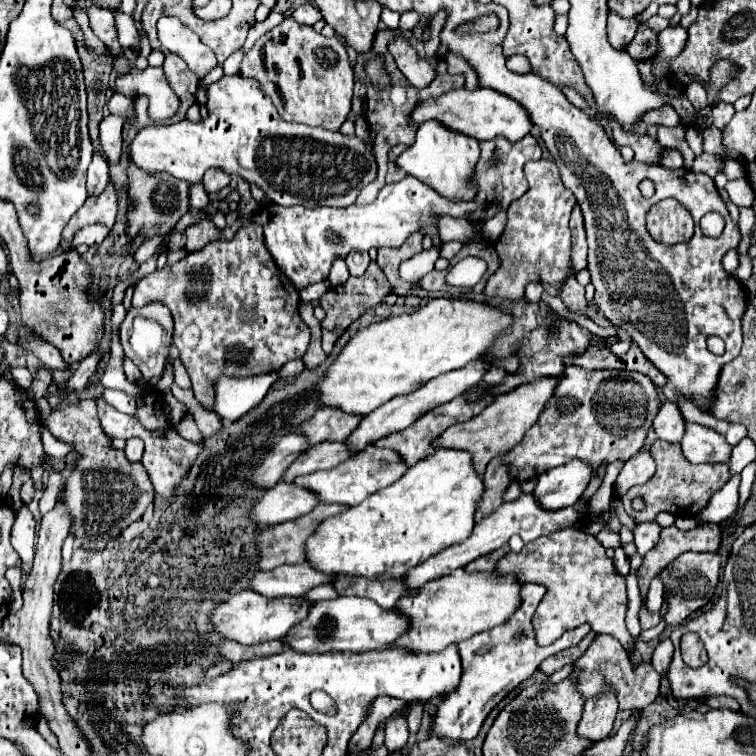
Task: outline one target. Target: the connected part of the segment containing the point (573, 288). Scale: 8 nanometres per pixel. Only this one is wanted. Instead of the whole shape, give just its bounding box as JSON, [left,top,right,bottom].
[560,276,586,312]

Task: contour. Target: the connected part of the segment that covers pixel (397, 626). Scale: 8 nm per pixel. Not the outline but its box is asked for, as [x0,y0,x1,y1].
[282,598,408,654]

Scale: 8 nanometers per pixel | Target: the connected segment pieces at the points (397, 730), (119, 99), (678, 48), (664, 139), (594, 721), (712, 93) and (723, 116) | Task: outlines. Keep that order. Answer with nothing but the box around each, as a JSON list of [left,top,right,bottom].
[[384,712,408,752],[108,94,134,120],[658,26,686,58],[658,126,694,168],[578,694,618,742],[708,60,736,104],[712,102,736,131]]

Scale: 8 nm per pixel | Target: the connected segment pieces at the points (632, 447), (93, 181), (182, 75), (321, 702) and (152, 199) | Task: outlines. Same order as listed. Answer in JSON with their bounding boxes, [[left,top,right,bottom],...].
[[506,366,660,482],[86,152,110,196],[164,52,198,124],[310,692,336,716],[128,164,190,236]]

